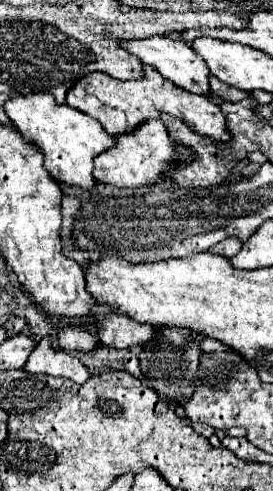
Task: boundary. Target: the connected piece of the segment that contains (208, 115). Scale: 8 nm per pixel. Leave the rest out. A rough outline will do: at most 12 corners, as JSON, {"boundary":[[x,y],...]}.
{"boundary":[[150,64],[140,80],[86,74],[66,104],[112,136],[174,114],[230,140],[214,100],[170,84]]}

